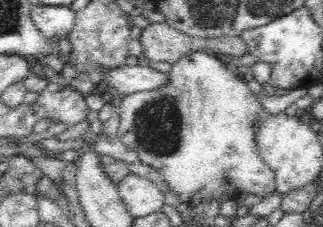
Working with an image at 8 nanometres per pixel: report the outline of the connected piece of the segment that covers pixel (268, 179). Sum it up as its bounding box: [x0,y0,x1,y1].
[117,51,277,207]

